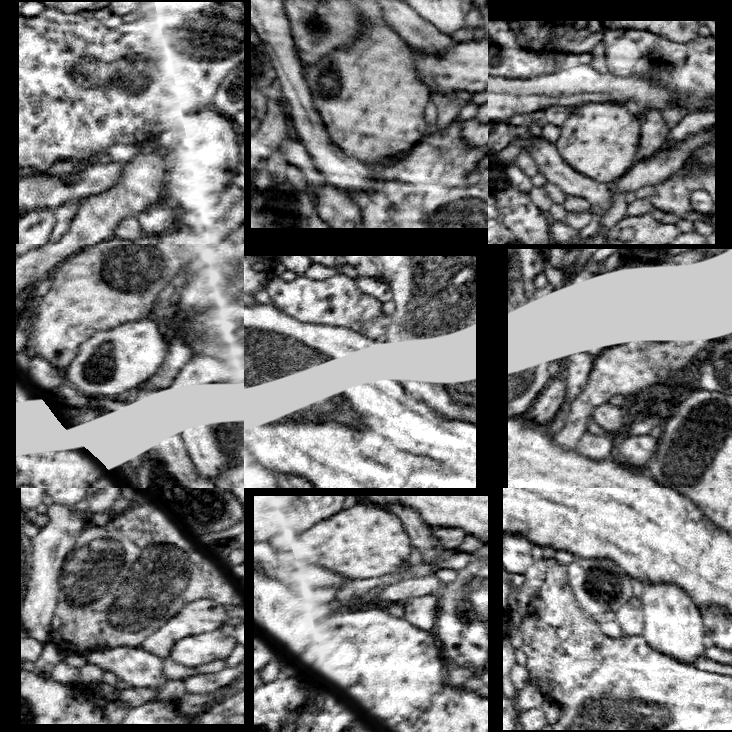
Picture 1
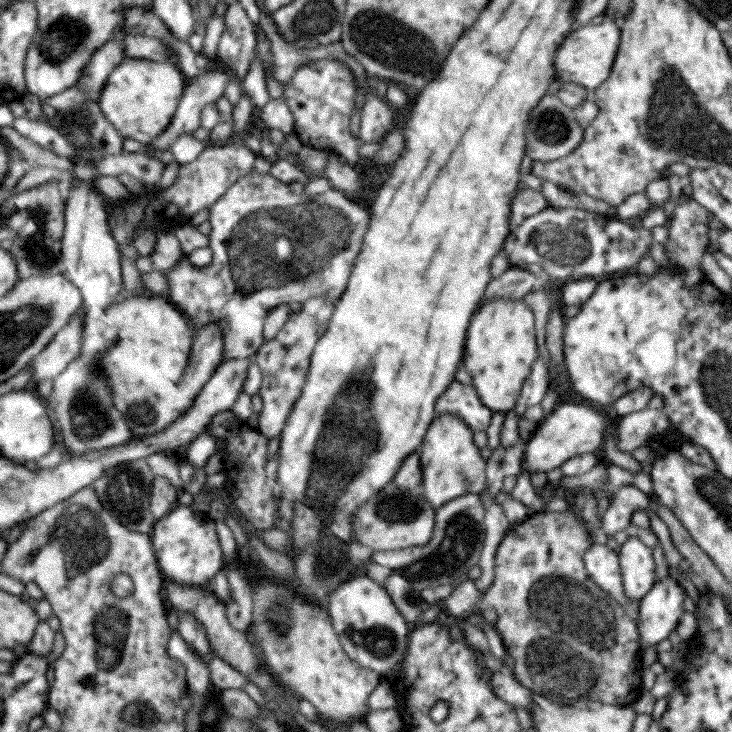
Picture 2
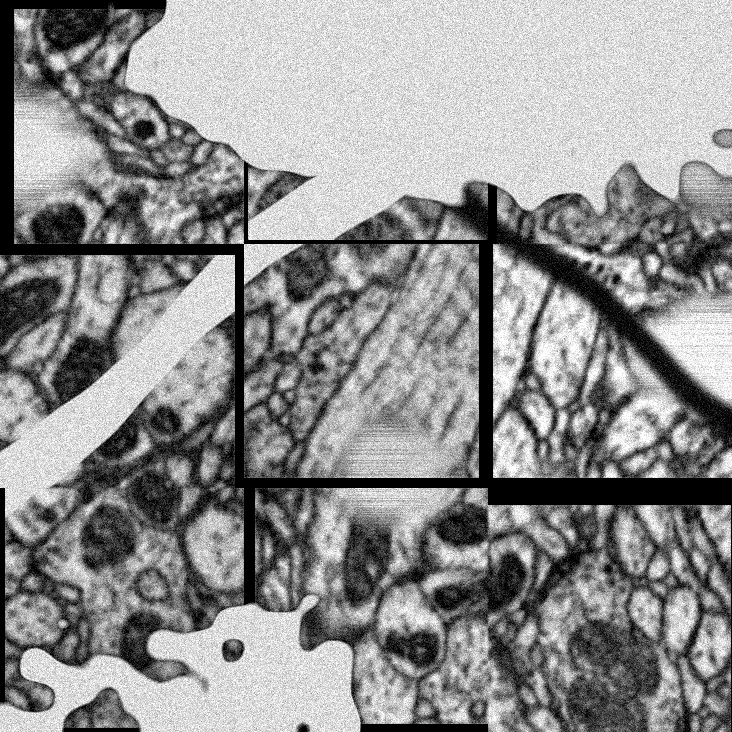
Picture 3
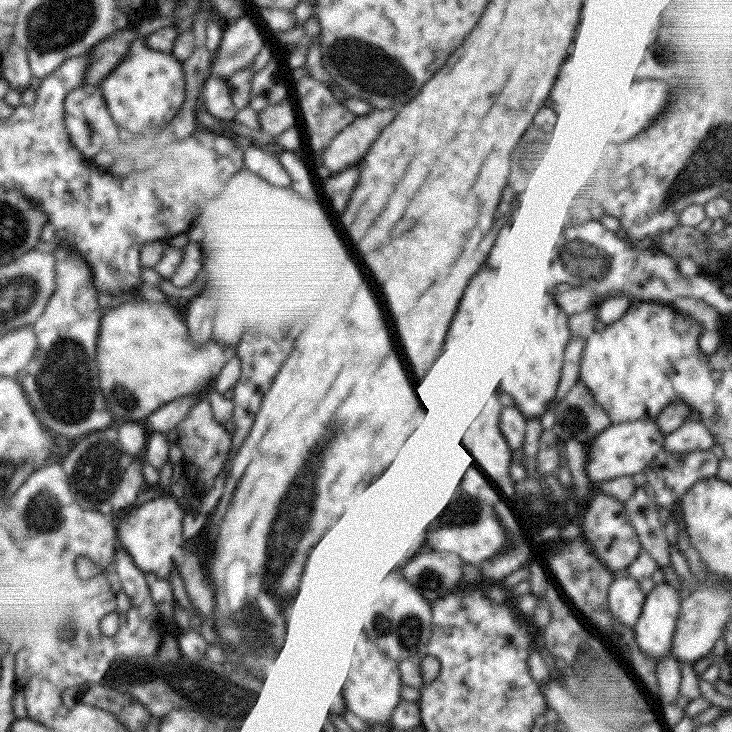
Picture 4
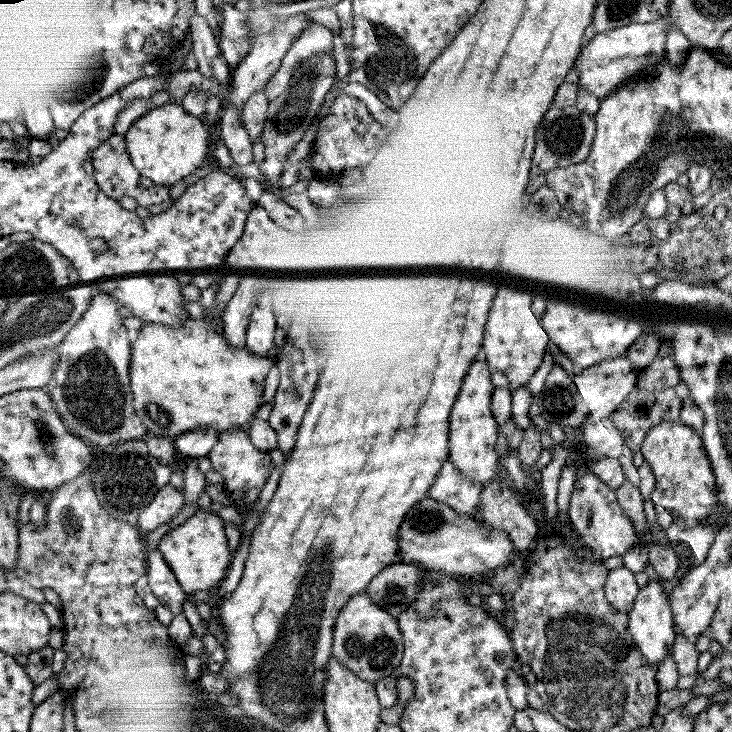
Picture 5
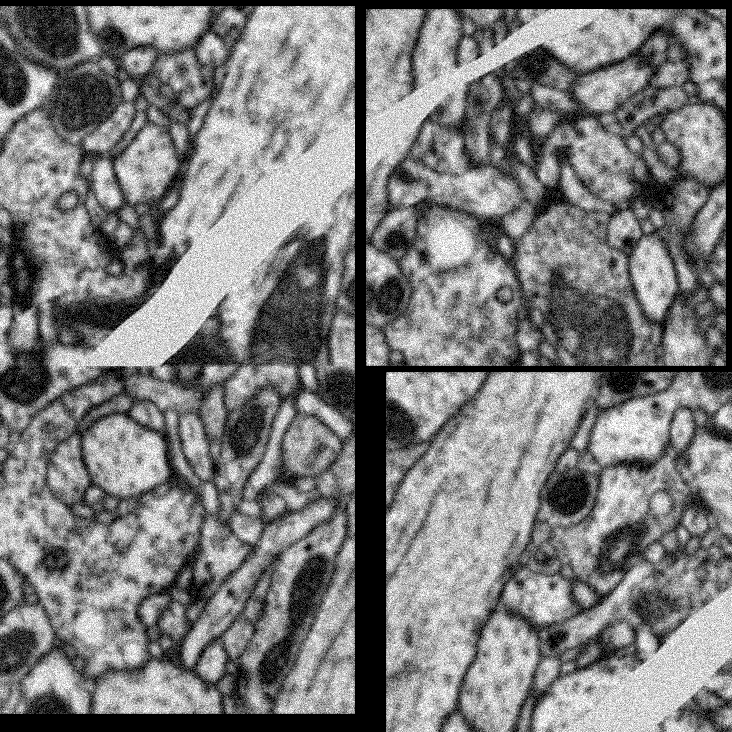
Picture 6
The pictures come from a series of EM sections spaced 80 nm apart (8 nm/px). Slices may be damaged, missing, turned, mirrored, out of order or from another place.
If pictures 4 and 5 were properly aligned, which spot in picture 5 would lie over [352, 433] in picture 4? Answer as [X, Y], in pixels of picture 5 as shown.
[373, 476]

